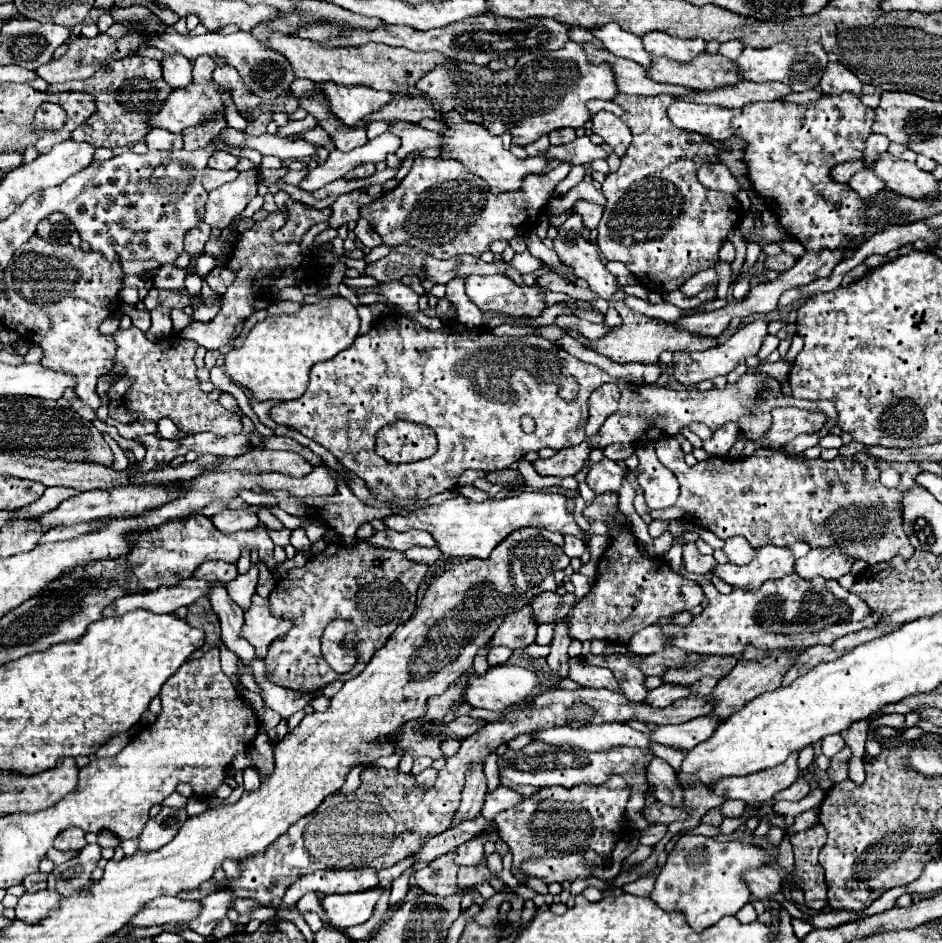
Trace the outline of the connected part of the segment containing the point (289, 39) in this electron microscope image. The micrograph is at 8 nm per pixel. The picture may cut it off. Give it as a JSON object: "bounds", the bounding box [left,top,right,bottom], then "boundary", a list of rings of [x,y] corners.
{"bounds":[266,32,444,90],"boundary":[[[272,32],[266,46],[292,64],[296,78],[308,78],[312,82],[334,82],[340,86],[356,86],[364,84],[376,90],[406,90],[414,86],[418,78],[422,78],[436,64],[444,62],[440,52],[412,52],[408,48],[396,48],[388,44],[368,44],[364,48],[320,48],[310,40],[302,40],[296,36],[286,36],[280,32]]]}

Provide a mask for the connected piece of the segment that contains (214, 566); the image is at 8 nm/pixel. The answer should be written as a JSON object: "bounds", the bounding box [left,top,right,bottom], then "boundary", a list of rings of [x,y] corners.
{"bounds":[194,562,238,582],"boundary":[[[204,562],[202,566],[196,568],[194,578],[200,580],[220,580],[220,582],[230,582],[238,576],[238,568],[236,564],[230,562]]]}

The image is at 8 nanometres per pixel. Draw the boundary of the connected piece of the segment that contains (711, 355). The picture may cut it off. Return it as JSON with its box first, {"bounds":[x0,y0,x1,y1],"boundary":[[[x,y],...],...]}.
{"bounds":[674,320,768,384],"boundary":[[[756,320],[750,322],[746,326],[742,326],[740,330],[736,330],[734,336],[730,336],[724,344],[704,350],[704,352],[674,352],[674,378],[680,384],[697,384],[704,380],[712,380],[716,376],[728,374],[732,372],[738,364],[742,364],[748,356],[758,354],[764,336],[768,334],[768,324],[764,320]]]}

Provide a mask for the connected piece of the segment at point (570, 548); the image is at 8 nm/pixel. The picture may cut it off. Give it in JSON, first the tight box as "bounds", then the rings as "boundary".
{"bounds":[564,536,586,558],"boundary":[[[566,536],[566,542],[564,542],[564,552],[574,558],[574,556],[582,556],[582,552],[586,550],[586,544],[576,538],[576,536]]]}

